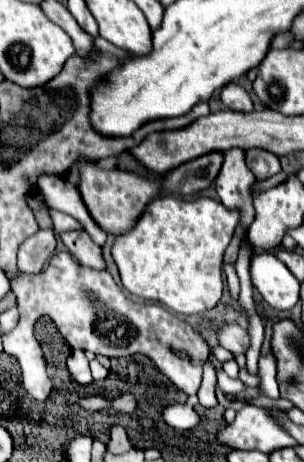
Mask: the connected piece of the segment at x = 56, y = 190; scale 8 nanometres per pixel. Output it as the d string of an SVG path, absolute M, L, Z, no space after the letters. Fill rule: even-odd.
M44 175L44 177L38 181L38 187L40 187L40 191L42 191L48 207L58 209L58 211L64 211L64 213L76 217L78 221L82 221L82 225L88 229L90 239L92 239L98 247L104 247L104 243L106 243L106 233L92 221L86 205L82 203L82 197L80 197L78 189L76 189L72 183L68 183L66 179L60 179L60 177Z

